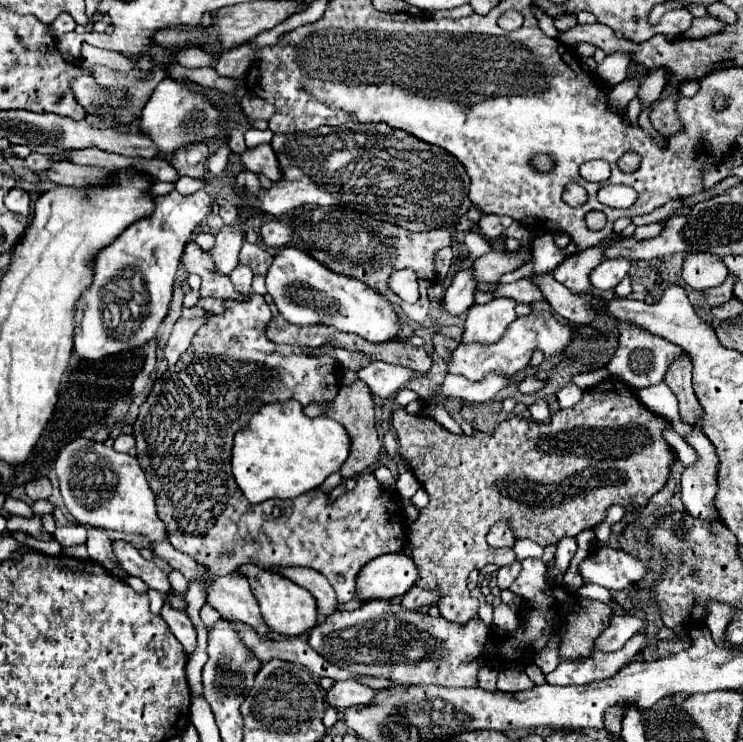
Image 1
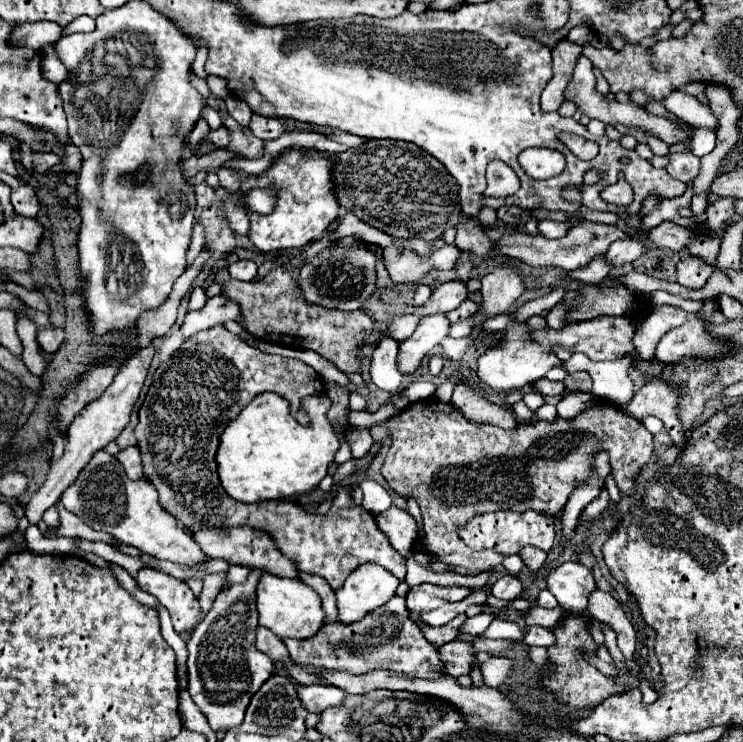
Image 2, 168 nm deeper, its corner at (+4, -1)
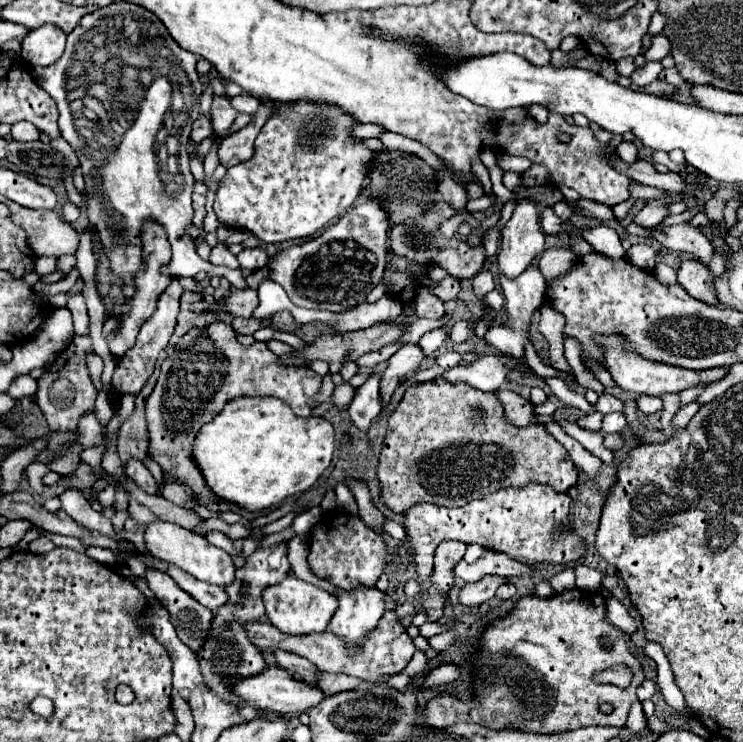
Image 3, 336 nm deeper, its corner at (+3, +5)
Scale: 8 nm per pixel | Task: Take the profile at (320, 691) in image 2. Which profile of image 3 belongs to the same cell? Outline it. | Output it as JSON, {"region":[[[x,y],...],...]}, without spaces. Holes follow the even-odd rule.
{"region":[[[268,667],[266,671],[236,681],[232,685],[232,691],[236,695],[242,697],[244,703],[248,703],[250,707],[256,709],[270,709],[270,711],[278,711],[278,713],[302,713],[302,711],[310,711],[312,707],[316,707],[326,695],[320,687],[308,687],[308,683],[294,679],[286,669],[282,667]]]}

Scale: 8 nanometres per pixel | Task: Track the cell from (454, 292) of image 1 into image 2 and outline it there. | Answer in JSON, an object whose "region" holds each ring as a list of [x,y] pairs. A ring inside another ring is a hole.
{"region":[[[435,315],[435,317],[425,317],[415,329],[415,333],[399,345],[397,353],[397,369],[401,375],[415,373],[421,361],[447,337],[449,331],[449,321],[445,315]]]}

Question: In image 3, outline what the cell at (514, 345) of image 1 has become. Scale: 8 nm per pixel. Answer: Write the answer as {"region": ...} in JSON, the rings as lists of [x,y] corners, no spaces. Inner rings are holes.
{"region":[[[596,335],[596,345],[602,349],[604,355],[604,365],[610,371],[612,379],[616,381],[616,385],[620,385],[626,391],[638,393],[638,395],[662,395],[662,393],[676,393],[682,389],[688,389],[692,385],[698,383],[714,383],[720,381],[722,377],[726,377],[726,369],[706,369],[706,371],[688,371],[682,367],[672,367],[668,363],[652,363],[652,359],[644,359],[640,355],[636,355],[624,335]]]}

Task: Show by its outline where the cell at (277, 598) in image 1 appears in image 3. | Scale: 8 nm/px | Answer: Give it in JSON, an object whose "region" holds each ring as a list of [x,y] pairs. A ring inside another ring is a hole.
{"region":[[[288,575],[282,583],[264,587],[262,601],[266,607],[268,621],[284,633],[322,633],[328,627],[328,623],[338,607],[338,601],[334,595],[330,595],[328,591],[324,591],[316,585],[310,585],[294,575]]]}

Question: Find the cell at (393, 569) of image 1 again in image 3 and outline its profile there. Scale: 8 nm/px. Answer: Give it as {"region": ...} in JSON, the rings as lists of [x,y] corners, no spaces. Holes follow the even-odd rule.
{"region":[[[322,579],[318,587],[330,591],[338,599],[338,609],[330,619],[328,629],[344,639],[354,651],[356,643],[366,637],[370,629],[374,629],[384,613],[386,593],[378,587],[354,587],[352,591],[336,589],[334,583]]]}

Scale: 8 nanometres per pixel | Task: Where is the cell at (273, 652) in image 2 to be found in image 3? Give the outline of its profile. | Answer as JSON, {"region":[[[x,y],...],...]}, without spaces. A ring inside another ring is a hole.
{"region":[[[274,651],[274,657],[276,657],[276,663],[278,663],[280,667],[284,667],[284,669],[290,671],[290,673],[302,675],[302,679],[304,679],[306,683],[316,685],[314,675],[318,673],[318,669],[316,669],[312,663],[308,663],[308,659],[300,657],[300,655],[296,655],[296,653],[290,653],[290,651]]]}

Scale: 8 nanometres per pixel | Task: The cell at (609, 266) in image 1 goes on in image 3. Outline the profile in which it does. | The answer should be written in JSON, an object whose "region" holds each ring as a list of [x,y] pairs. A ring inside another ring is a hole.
{"region":[[[648,201],[648,205],[634,215],[634,223],[638,227],[656,227],[668,213],[666,213],[668,201]]]}

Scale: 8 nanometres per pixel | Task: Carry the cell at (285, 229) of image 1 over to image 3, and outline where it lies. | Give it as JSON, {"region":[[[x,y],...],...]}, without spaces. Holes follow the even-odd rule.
{"region":[[[284,103],[282,113],[278,117],[270,117],[256,137],[256,151],[252,159],[230,167],[222,177],[214,201],[214,213],[218,221],[228,227],[248,229],[264,243],[282,243],[314,235],[334,219],[342,217],[360,195],[364,175],[374,155],[348,133],[352,125],[354,121],[348,119],[346,113],[326,103]]]}

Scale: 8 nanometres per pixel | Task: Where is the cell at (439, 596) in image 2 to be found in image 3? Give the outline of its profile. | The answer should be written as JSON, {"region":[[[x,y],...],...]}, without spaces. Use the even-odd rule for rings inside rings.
{"region":[[[484,575],[484,579],[476,583],[464,583],[464,587],[460,589],[460,603],[466,607],[478,607],[480,603],[490,601],[498,585],[502,585],[504,581],[506,577],[500,575]]]}

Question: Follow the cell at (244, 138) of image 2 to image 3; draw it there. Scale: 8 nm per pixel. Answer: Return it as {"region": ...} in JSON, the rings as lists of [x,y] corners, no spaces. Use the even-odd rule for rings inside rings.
{"region":[[[214,97],[214,103],[212,103],[212,125],[214,125],[214,131],[218,135],[228,135],[230,133],[230,127],[236,119],[236,109],[230,105],[228,99],[224,97]]]}

